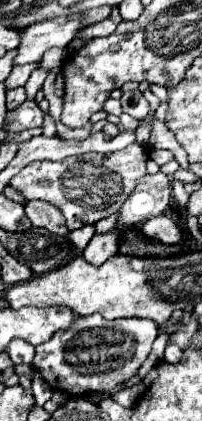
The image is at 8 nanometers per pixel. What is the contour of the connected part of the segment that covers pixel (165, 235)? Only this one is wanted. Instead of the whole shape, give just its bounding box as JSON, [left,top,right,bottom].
[141,213,182,245]

